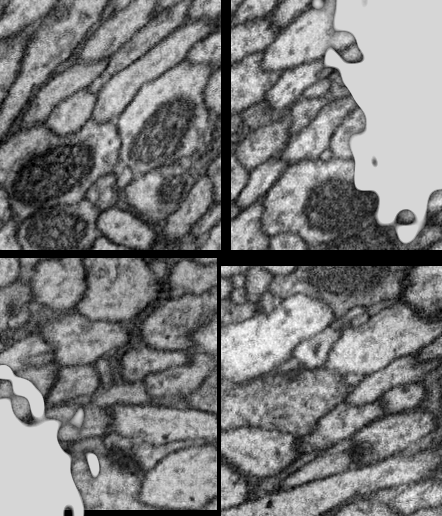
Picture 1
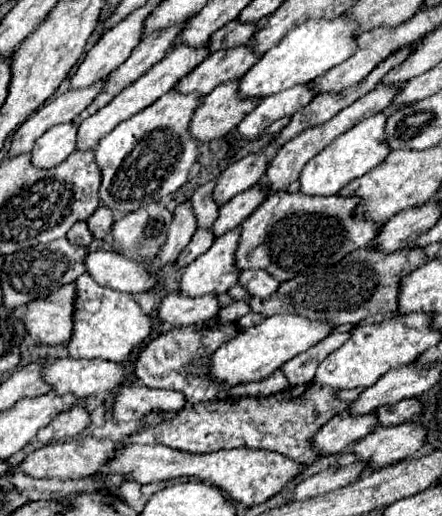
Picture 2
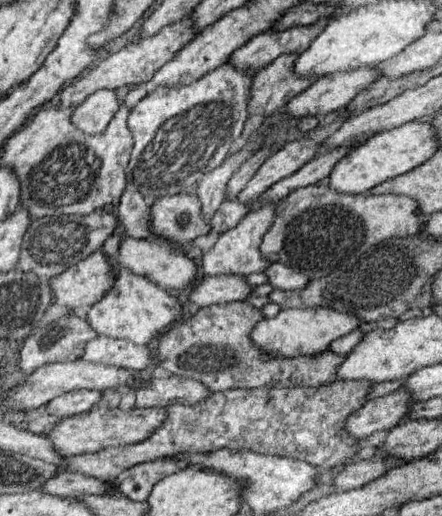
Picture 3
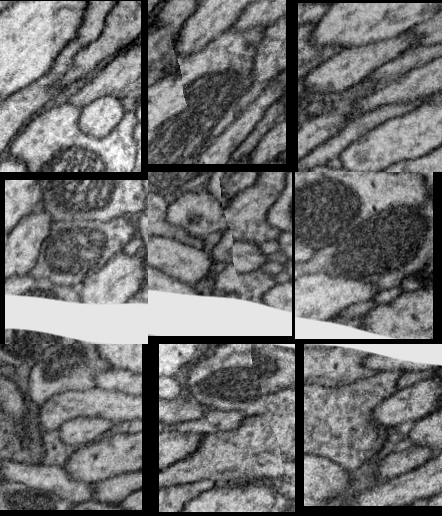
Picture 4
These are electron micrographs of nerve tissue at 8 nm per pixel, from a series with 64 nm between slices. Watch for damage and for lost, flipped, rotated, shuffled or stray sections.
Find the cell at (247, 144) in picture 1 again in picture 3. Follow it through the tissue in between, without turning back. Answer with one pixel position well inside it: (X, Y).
(293, 155)

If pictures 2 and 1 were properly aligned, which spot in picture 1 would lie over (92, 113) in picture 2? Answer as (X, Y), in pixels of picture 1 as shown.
(116, 73)

